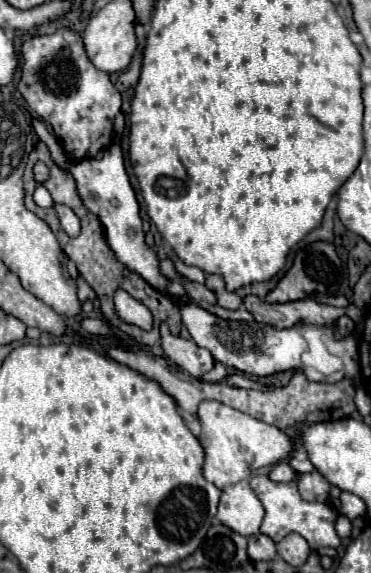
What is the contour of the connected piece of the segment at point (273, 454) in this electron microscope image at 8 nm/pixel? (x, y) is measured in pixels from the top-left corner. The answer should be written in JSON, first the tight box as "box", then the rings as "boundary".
{"box":[198,401,294,537],"boundary":[[[218,401],[200,403],[198,423],[206,437],[206,439],[200,439],[206,453],[204,477],[212,481],[218,489],[222,489],[216,519],[228,529],[236,531],[238,535],[250,537],[260,531],[260,523],[264,519],[264,507],[260,499],[256,499],[254,491],[248,487],[248,479],[252,477],[252,471],[266,467],[266,463],[278,463],[282,459],[292,457],[294,441],[278,427],[258,421]]]}

